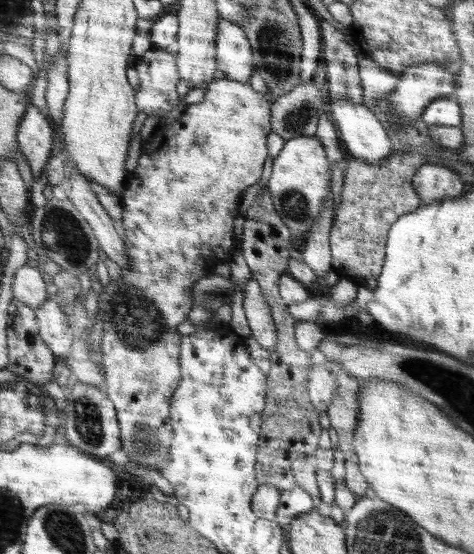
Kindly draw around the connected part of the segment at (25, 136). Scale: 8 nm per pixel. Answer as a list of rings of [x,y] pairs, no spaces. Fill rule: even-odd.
[[[29,103],[19,123],[17,138],[21,152],[27,158],[35,178],[43,173],[50,155],[55,151],[55,136],[51,119]]]

